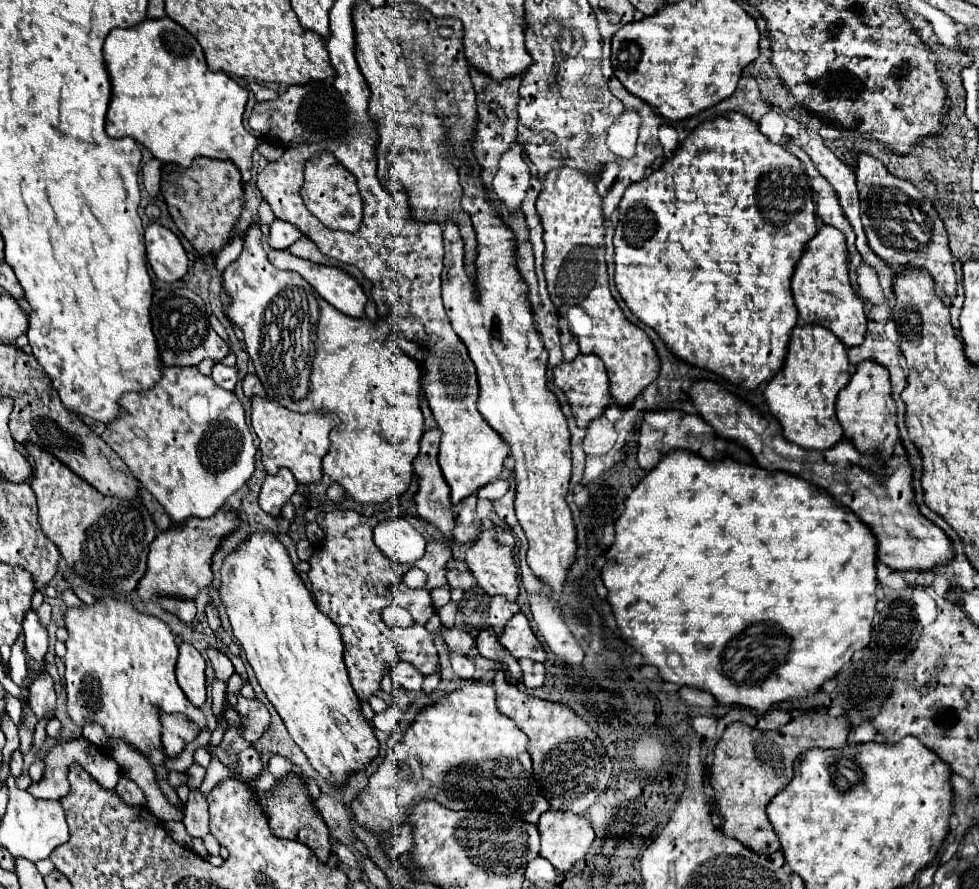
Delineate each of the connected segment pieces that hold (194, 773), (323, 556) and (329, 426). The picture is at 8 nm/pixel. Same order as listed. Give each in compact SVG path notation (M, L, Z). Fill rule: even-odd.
M194 763L194 765L188 769L188 775L190 775L190 779L188 779L188 787L190 787L190 789L200 787L200 783L202 783L202 779L204 779L204 775L206 775L206 767Z
M328 511L328 513L318 513L316 515L316 521L318 525L324 529L324 543L316 545L314 549L314 557L310 559L310 573L308 573L308 579L312 581L312 595L316 599L316 605L318 609L330 617L338 627L340 627L340 633L342 633L342 641L344 641L344 663L348 667L348 673L350 673L350 681L352 681L352 687L358 695L358 699L362 703L366 703L372 695L380 693L382 691L382 669L384 669L384 661L394 661L394 659L400 659L400 661L408 661L410 665L414 665L420 673L424 675L432 675L436 671L436 663L438 663L438 653L436 653L436 647L434 647L434 637L424 629L426 621L436 613L434 605L432 605L432 599L430 599L430 589L434 587L444 587L448 585L448 563L454 559L452 557L452 551L448 547L448 543L436 543L428 537L428 545L426 545L426 555L412 563L412 565L396 565L394 561L388 561L388 557L384 557L374 541L372 541L372 517L364 517L356 511ZM410 567L418 567L422 569L426 575L428 575L428 583L426 583L426 589L410 589L404 585L404 575ZM388 605L400 605L404 609L410 611L412 619L414 619L414 627L408 627L408 629L390 629L384 619L382 619L382 609L388 607Z
M252 399L252 429L260 439L262 463L268 475L276 475L282 467L288 467L298 483L318 483L322 477L322 457L330 449L330 431L338 425L340 419L330 413L294 413L284 409L278 401L272 399Z

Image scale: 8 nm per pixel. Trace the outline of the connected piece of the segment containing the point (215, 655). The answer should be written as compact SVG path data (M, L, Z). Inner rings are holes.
M208 649L208 659L210 659L210 663L212 663L214 671L216 671L216 679L226 683L234 675L234 665L218 649Z

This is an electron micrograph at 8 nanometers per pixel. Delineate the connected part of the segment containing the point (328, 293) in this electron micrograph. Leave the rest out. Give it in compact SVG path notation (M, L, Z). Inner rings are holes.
M268 251L268 259L272 261L274 267L280 267L280 269L288 269L288 271L296 271L298 275L302 275L318 293L322 299L326 299L332 307L336 307L340 313L348 315L348 317L354 317L354 319L360 319L364 317L364 307L366 307L366 293L362 291L362 287L356 283L354 277L350 277L346 271L338 269L338 267L330 267L330 265L320 265L320 263L312 263L308 259L300 259L300 257L294 257L294 255L288 255L288 253L280 253L280 251Z

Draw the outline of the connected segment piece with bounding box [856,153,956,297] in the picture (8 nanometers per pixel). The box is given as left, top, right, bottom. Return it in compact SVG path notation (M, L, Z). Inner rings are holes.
M858 155L856 183L860 191L862 223L872 251L882 257L888 265L900 267L924 267L936 281L936 287L948 297L956 295L956 273L954 261L948 247L946 229L934 211L934 205L910 183L898 179L886 171L886 167L866 155Z

